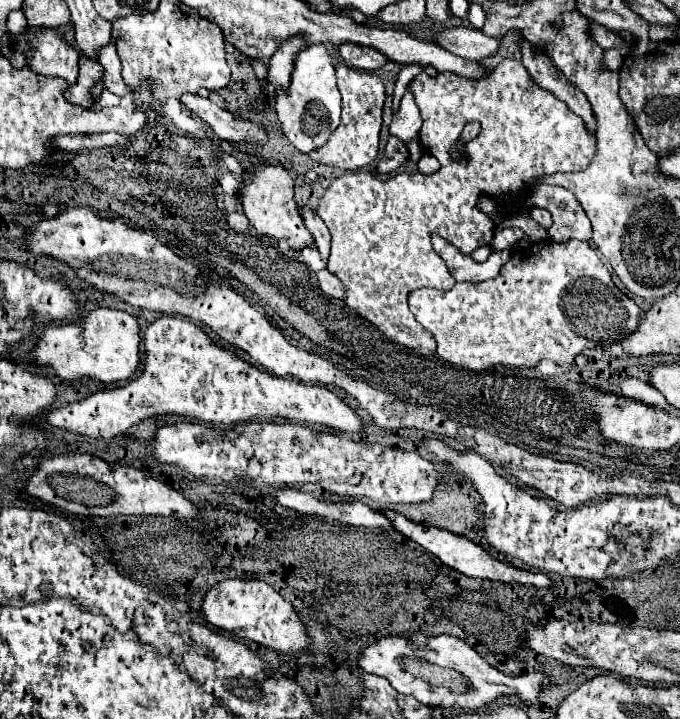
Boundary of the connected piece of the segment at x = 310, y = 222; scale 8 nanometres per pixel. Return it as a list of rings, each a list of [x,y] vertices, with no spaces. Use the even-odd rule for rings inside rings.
[[[302,207],[300,211],[302,211],[302,217],[304,217],[304,221],[306,221],[308,231],[310,231],[312,237],[314,237],[314,243],[316,243],[318,249],[320,249],[322,259],[328,261],[328,257],[330,257],[330,239],[332,239],[328,227],[324,225],[324,221],[322,221],[322,219],[312,211],[312,209]]]

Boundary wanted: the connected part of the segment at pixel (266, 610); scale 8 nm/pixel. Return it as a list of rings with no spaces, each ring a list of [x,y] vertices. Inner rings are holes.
[[[226,579],[214,585],[202,603],[202,613],[208,623],[236,635],[242,639],[256,641],[264,647],[276,649],[286,655],[304,653],[312,647],[312,637],[306,631],[306,625],[300,621],[296,609],[282,599],[270,585],[264,581],[240,581]]]

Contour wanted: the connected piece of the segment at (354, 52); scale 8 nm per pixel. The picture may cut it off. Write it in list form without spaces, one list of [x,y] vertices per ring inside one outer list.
[[[344,43],[340,47],[340,55],[354,69],[380,69],[386,61],[386,55],[380,53],[378,49],[356,45],[356,43]]]

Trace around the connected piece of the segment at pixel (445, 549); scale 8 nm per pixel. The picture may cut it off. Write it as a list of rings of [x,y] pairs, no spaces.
[[[386,511],[386,517],[392,521],[392,525],[406,537],[414,539],[416,543],[420,543],[424,549],[428,549],[430,553],[434,553],[444,565],[468,575],[468,577],[480,577],[480,579],[490,579],[490,581],[502,581],[502,583],[522,583],[522,585],[534,585],[534,587],[554,587],[554,581],[544,575],[544,573],[532,573],[532,571],[524,571],[518,567],[512,567],[504,561],[494,559],[488,551],[484,551],[480,545],[472,543],[470,539],[466,539],[464,535],[456,535],[450,533],[446,529],[438,529],[438,527],[428,527],[428,525],[420,525],[414,523],[410,519],[406,519],[400,513],[394,511]]]

